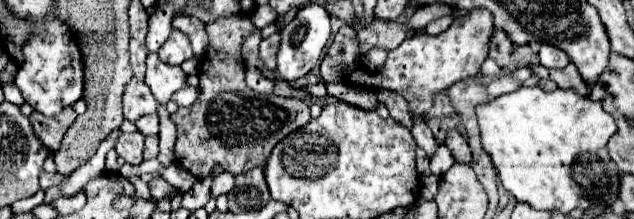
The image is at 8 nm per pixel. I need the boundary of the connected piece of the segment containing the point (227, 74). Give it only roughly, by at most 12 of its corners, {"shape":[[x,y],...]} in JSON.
{"shape":[[249,17],[207,25],[199,97],[177,109],[195,179],[265,165],[309,105],[245,83]]}

